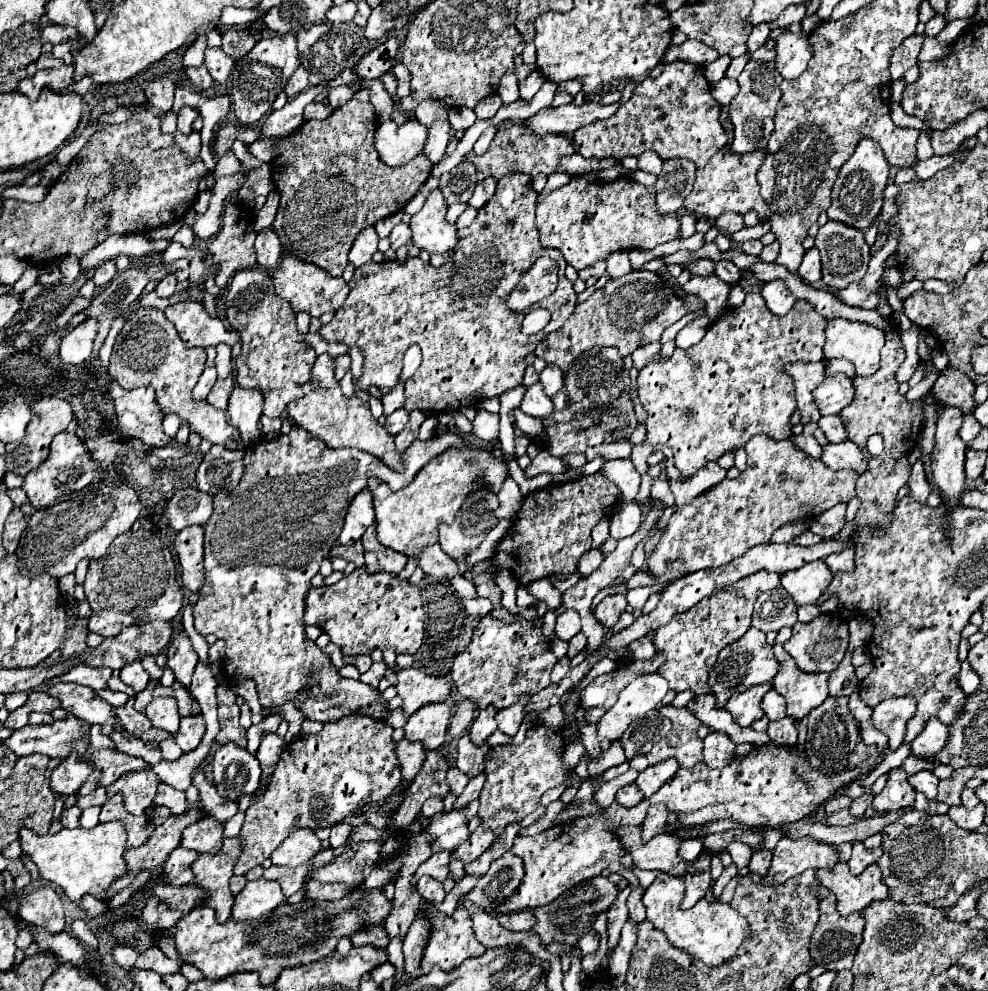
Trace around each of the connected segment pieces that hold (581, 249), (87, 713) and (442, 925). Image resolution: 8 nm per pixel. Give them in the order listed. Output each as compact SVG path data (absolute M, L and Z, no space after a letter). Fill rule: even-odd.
M631 178L615 182L577 180L553 190L537 204L537 228L543 248L559 250L565 260L579 272L613 252L649 250L669 240L681 238L681 220L677 214L657 214L653 206L653 188Z
M55 682L47 688L47 692L55 698L59 698L61 708L69 710L81 720L87 720L91 724L111 724L113 728L121 726L119 718L113 716L111 704L107 704L103 698L95 696L93 690L79 686L79 684L63 684Z
M423 902L421 904L421 910L429 916L429 920L433 922L433 932L431 932L431 938L429 938L429 942L427 942L427 948L425 948L425 952L423 952L423 960L421 960L421 970L423 972L429 972L431 968L433 968L433 964L435 966L439 966L441 970L445 970L445 972L449 972L449 970L455 970L457 966L461 966L467 958L477 958L477 956L481 956L481 954L485 954L485 948L477 942L477 938L475 938L475 934L473 934L473 928L471 928L471 918L469 918L469 912L463 908L463 906L459 906L457 910L455 910L455 914L453 916L443 916L443 914L439 914L431 904L427 904L427 902Z

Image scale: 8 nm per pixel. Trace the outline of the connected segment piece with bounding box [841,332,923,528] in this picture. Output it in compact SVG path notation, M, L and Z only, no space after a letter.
M887 332L887 344L881 350L881 368L877 370L877 374L869 378L857 376L853 380L855 398L841 412L849 440L855 442L861 450L867 450L867 438L873 434L881 434L885 440L885 450L881 456L867 454L869 470L857 480L857 496L861 498L861 508L855 516L857 528L887 526L891 518L889 514L895 508L897 492L909 480L909 474L911 474L907 456L913 450L915 442L919 442L919 430L923 426L923 410L921 406L907 402L905 396L899 394L899 382L895 380L895 370L899 368L903 360L905 360L905 350L903 350L899 334Z

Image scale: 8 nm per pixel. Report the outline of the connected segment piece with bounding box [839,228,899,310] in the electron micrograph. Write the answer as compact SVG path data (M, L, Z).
M891 230L891 236L887 238L887 244L871 258L869 270L863 276L863 280L849 284L849 288L839 290L839 298L841 302L849 304L849 306L859 306L859 308L867 308L867 310L875 310L877 302L881 300L881 294L877 294L877 286L881 286L881 274L883 274L883 262L885 258L895 252L899 242L899 230Z

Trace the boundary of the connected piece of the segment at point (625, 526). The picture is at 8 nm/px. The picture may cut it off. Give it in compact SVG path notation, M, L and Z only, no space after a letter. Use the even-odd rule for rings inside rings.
M627 502L627 504L617 506L617 512L613 512L611 518L613 518L611 520L611 538L623 540L637 532L643 512L635 502Z

